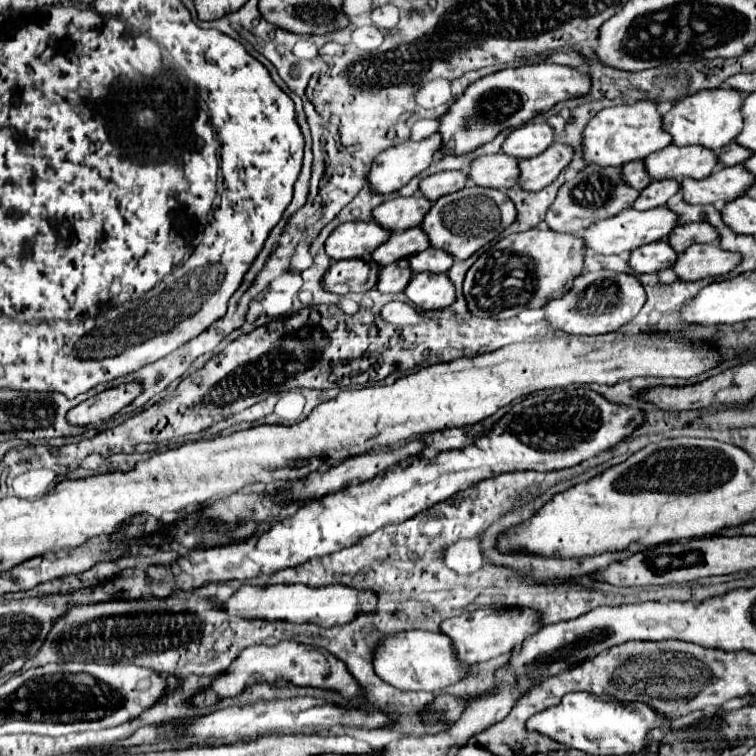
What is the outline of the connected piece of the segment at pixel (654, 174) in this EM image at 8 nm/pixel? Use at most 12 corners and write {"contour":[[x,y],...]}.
{"contour":[[668,145],[644,159],[652,179],[708,177],[718,157]]}

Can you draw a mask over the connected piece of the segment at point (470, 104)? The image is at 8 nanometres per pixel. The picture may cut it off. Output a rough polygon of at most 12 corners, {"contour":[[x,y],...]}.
{"contour":[[554,63],[474,81],[440,117],[446,155],[468,155],[588,75]]}

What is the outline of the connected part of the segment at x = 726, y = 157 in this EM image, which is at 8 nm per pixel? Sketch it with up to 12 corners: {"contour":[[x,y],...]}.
{"contour":[[736,141],[722,147],[718,157],[724,165],[738,165],[752,157],[752,151]]}

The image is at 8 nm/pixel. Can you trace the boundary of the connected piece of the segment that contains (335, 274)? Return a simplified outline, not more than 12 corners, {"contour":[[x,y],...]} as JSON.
{"contour":[[372,259],[336,261],[324,289],[336,295],[376,287],[380,265]]}

